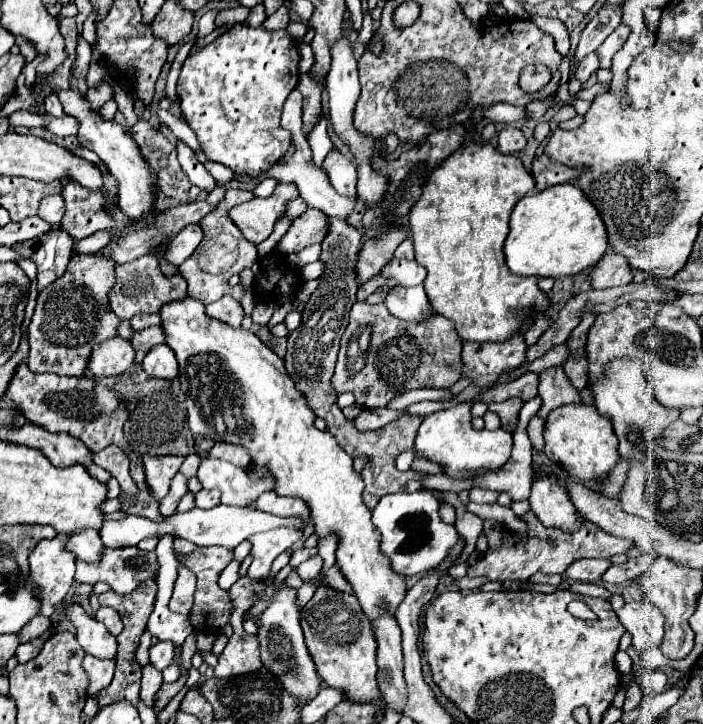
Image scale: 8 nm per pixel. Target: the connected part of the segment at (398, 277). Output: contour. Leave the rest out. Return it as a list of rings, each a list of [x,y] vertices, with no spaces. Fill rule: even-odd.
[[[392,258],[374,280],[388,280],[388,278],[400,286],[418,286],[424,282],[426,270],[416,260]]]

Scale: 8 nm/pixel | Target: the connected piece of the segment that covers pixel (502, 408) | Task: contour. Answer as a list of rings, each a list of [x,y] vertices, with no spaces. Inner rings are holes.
[[[512,398],[512,400],[506,400],[506,402],[502,402],[502,404],[490,402],[488,408],[500,416],[504,430],[514,432],[514,426],[516,426],[516,420],[518,420],[518,410],[522,408],[522,404],[524,404],[524,402],[522,402],[520,398]]]

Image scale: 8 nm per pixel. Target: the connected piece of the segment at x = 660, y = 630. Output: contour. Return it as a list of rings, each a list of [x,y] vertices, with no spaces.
[[[636,600],[624,604],[616,616],[624,624],[624,628],[632,634],[632,648],[636,652],[644,652],[652,648],[652,642],[662,642],[664,636],[664,616],[660,610],[648,600]]]

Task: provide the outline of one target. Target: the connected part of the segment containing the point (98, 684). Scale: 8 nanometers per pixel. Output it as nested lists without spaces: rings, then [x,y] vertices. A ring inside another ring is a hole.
[[[86,654],[84,662],[82,662],[84,670],[90,676],[90,686],[88,686],[88,694],[96,694],[98,690],[102,690],[104,686],[108,686],[112,682],[114,676],[114,660],[102,660],[102,658],[94,658],[90,654]]]

